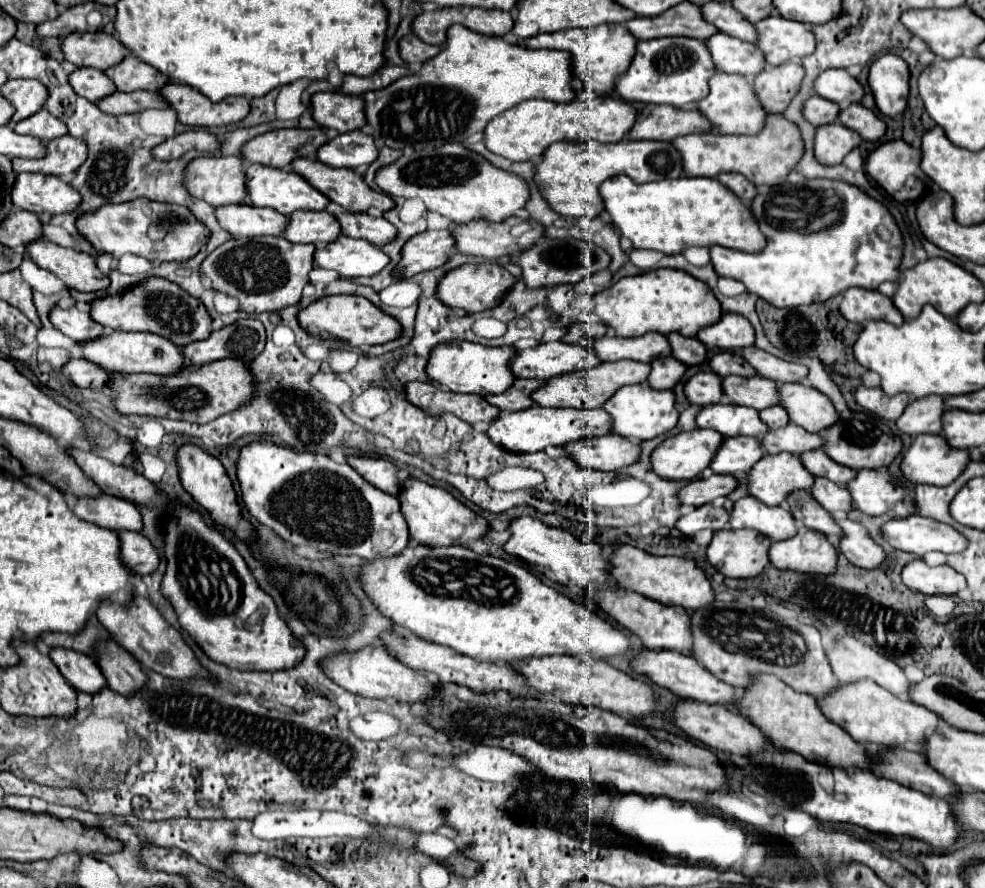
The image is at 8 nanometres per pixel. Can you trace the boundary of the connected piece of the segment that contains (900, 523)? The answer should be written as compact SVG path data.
M912 514L900 520L888 520L880 526L882 538L902 552L912 552L922 558L926 552L938 550L944 554L962 552L966 548L966 538L948 524Z

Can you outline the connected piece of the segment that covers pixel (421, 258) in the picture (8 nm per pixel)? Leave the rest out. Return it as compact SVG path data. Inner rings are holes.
M424 230L412 236L402 246L402 258L394 268L394 278L410 278L442 266L448 260L450 248L454 248L454 238L448 230Z

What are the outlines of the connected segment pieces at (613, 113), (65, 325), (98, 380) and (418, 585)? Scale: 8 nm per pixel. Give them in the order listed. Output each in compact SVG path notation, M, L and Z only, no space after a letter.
M596 96L590 102L572 100L564 104L548 100L526 100L492 118L484 130L484 144L490 152L508 160L536 160L556 140L570 142L620 142L626 138L636 118L636 108L614 96Z
M54 306L50 310L50 322L66 336L70 336L74 342L86 342L92 338L98 338L104 334L104 328L96 324L88 312L72 308L60 308Z
M68 360L64 364L64 370L60 370L70 382L74 382L80 388L88 388L88 386L104 386L108 382L108 374L106 370L102 370L100 366L86 362L86 360Z
M410 546L400 556L370 560L362 568L366 594L374 600L378 610L392 618L396 626L416 634L422 640L448 646L464 656L480 662L522 662L528 658L542 658L554 654L612 658L626 654L630 648L630 632L618 624L610 624L602 616L590 612L584 604L570 600L562 592L546 586L526 568L506 562L496 556L482 556L464 546L430 548Z

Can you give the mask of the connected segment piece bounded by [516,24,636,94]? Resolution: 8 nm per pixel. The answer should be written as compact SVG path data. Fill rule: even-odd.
M602 24L594 28L572 28L572 30L560 30L552 34L538 34L536 38L528 40L516 40L524 48L556 48L570 52L572 72L578 76L592 92L596 94L608 94L614 86L614 78L628 68L632 54L636 54L636 38L622 26L622 24Z

